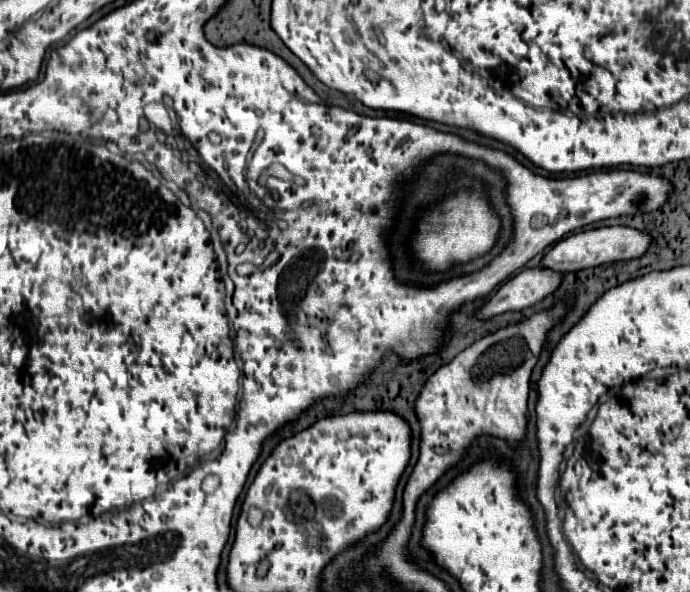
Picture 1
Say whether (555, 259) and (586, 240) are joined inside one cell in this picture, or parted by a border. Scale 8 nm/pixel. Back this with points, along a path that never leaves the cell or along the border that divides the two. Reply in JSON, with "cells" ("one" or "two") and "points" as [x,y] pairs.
{"cells":"one","points":[[567,247]]}

